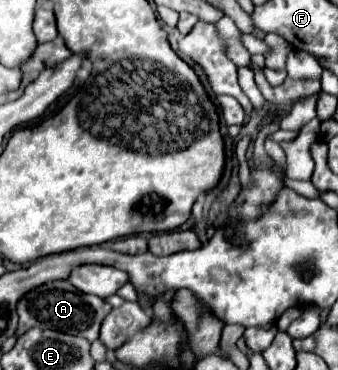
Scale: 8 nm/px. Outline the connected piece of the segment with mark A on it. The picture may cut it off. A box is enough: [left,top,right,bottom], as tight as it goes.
[16,280,112,342]

